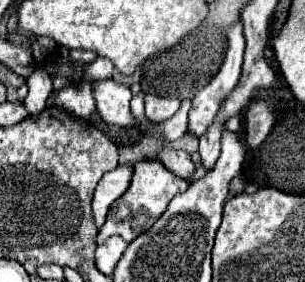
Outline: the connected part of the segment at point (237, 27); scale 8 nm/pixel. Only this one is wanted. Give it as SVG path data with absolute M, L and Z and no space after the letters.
M238 17L236 23L226 33L226 53L224 61L210 83L196 93L192 109L190 109L190 121L188 129L192 135L202 137L206 129L214 123L214 117L220 109L222 99L236 87L242 71L242 55L244 55L244 31L242 31L242 19Z

